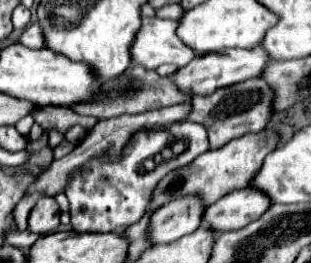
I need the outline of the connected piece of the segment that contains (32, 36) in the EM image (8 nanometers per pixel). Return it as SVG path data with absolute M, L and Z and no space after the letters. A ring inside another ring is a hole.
M37 23L27 26L20 36L20 43L27 48L43 48L45 36L41 36L41 26Z

